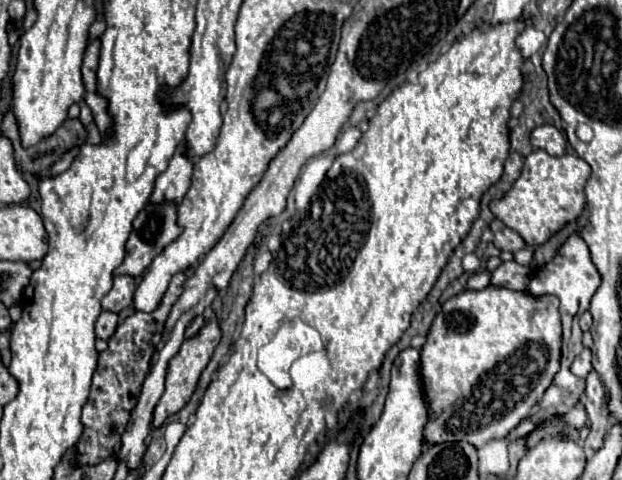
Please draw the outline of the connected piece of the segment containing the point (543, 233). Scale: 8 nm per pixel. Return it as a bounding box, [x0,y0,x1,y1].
[489,149,591,251]

